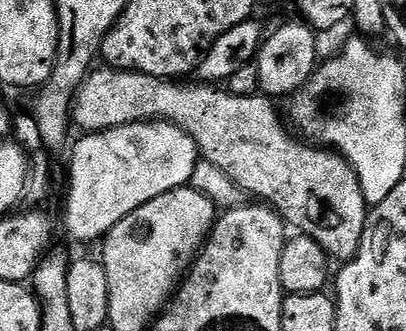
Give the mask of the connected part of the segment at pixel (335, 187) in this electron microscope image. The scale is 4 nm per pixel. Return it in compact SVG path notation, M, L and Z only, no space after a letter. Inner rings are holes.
M112 67L94 68L81 82L73 98L72 124L76 128L78 125L82 129L80 132L86 135L136 121L169 121L187 131L187 135L195 139L198 154L229 176L242 194L250 193L253 196L250 198L276 209L286 226L293 228L294 225L298 234L315 239L315 243L319 243L319 247L323 247L325 254L334 262L351 261L365 237L365 221L369 217L369 209L359 179L345 158L324 147L306 143L296 136L289 137L290 130L286 122L283 117L281 122L273 106L276 104L268 96L240 97L237 93L224 93L221 90L224 88L213 83L181 84L185 83L174 83L164 77L152 77L146 73L127 73L124 69Z

